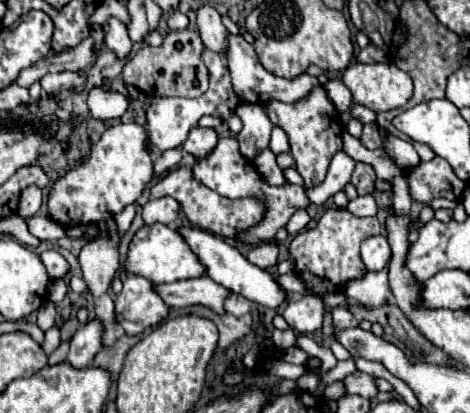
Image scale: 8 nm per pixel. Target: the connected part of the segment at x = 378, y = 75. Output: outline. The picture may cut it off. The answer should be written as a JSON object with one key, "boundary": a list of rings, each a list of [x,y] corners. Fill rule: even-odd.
{"boundary":[[[355,63],[355,65],[349,65],[343,71],[341,81],[351,91],[353,103],[365,105],[365,107],[373,109],[375,113],[403,107],[411,99],[411,95],[413,95],[413,81],[411,81],[411,77],[405,71],[397,69],[393,63],[375,63],[375,65]]]}

